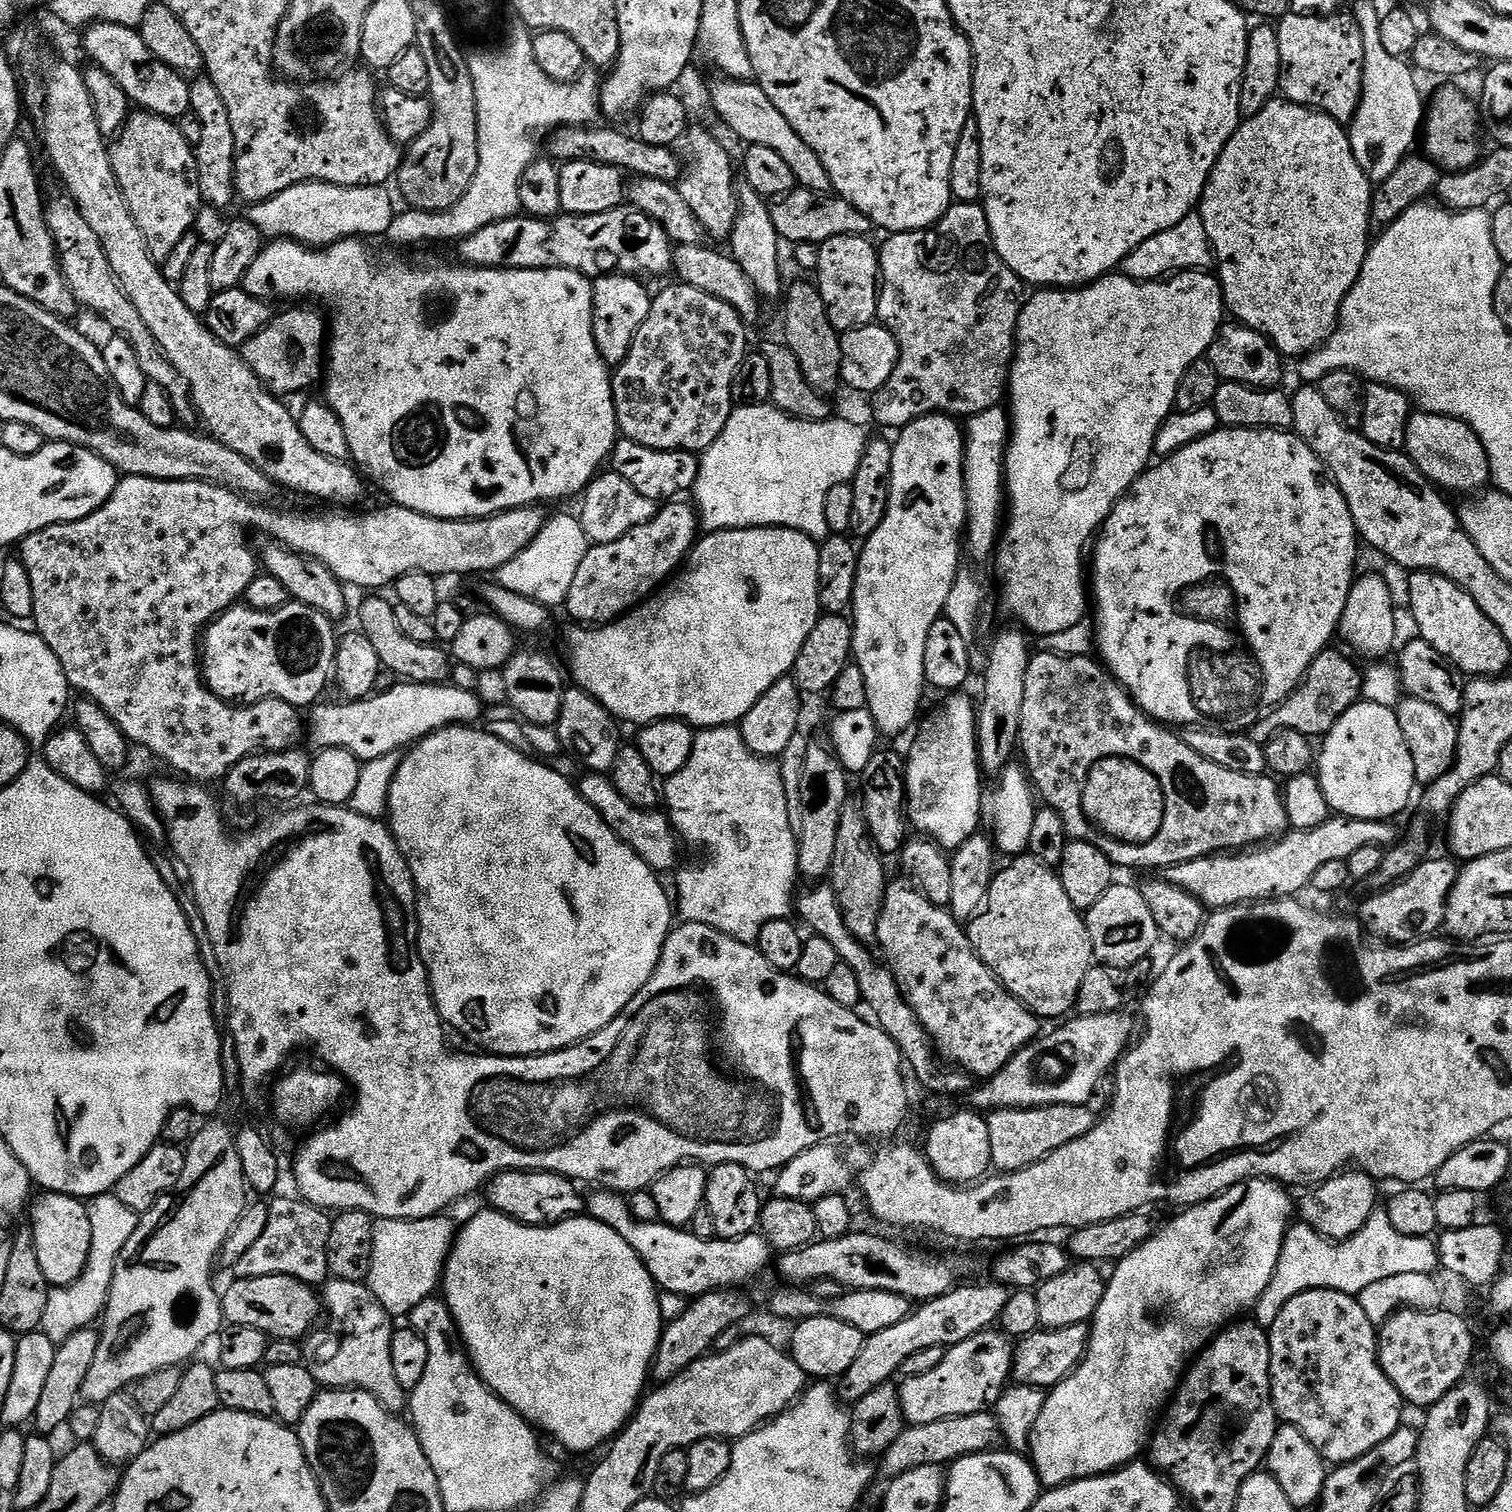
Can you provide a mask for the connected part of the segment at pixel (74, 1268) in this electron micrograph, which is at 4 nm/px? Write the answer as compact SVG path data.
M44 1192L38 1196L30 1204L30 1212L32 1208L30 1227L34 1234L34 1250L38 1254L42 1274L46 1274L48 1285L52 1288L65 1288L73 1284L84 1272L92 1249L88 1205L83 1199L57 1192Z

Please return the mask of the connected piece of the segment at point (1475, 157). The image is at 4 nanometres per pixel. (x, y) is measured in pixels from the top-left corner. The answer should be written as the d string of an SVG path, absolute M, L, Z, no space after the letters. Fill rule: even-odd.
M1440 86L1427 101L1422 123L1423 155L1435 162L1444 172L1461 172L1473 168L1482 159L1480 152L1480 128L1482 132L1482 112L1460 88ZM1481 120L1481 124L1480 124Z

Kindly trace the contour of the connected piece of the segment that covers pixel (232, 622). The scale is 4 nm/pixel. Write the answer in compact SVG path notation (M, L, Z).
M243 602L237 603L212 621L202 637L204 683L218 698L237 705L259 700L284 700L295 708L307 709L323 697L320 695L334 672L338 633L332 628L335 628L333 621L309 605L290 602L278 610L263 612Z

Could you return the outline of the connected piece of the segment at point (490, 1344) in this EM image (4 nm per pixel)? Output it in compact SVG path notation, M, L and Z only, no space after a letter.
M483 1211L465 1228L463 1225L457 1231L442 1277L442 1299L456 1320L456 1331L467 1351L468 1359L472 1361L472 1367L476 1369L486 1387L511 1408L516 1409L519 1416L528 1421L533 1429L541 1433L549 1432L562 1447L569 1448L572 1452L592 1452L600 1447L603 1449L628 1427L628 1421L635 1416L636 1409L649 1387L652 1361L656 1359L660 1336L666 1327L659 1308L660 1292L651 1274L646 1270L642 1258L638 1258L638 1254L630 1246L630 1242L622 1238L622 1234L602 1222L593 1220L591 1215L570 1216L556 1224L542 1225L523 1224L510 1219L509 1216L503 1216L500 1212Z

